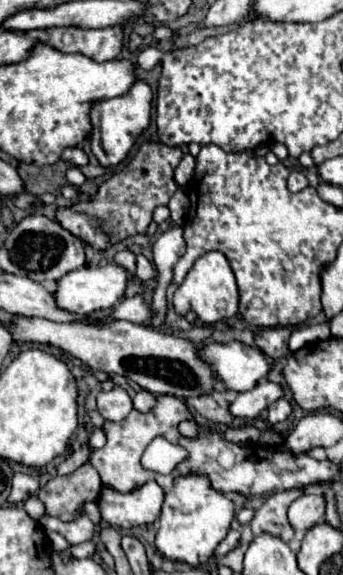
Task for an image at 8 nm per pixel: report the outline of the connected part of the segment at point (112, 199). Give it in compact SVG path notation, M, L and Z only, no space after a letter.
M143 143L127 169L113 175L99 187L95 199L59 209L57 221L97 251L107 249L117 237L119 241L123 241L135 233L145 233L151 223L153 209L159 205L167 205L171 195L177 191L173 169L179 165L181 157L183 151L179 147L169 147L163 143Z

